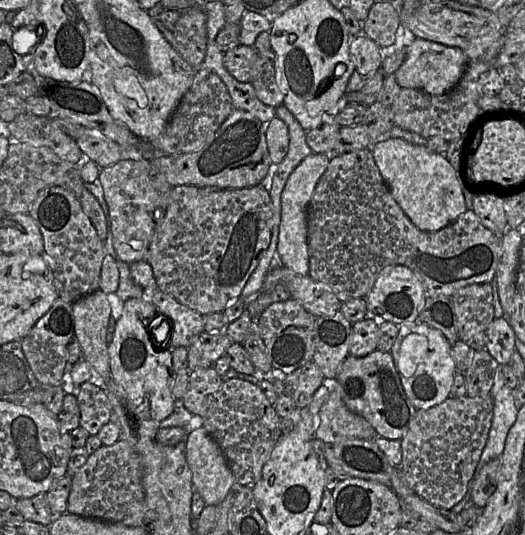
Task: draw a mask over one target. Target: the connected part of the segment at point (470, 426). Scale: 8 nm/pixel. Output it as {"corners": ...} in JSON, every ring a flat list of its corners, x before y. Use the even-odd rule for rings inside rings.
{"corners":[[490,395,457,398,449,396,442,403,417,409,401,438,400,469,416,495,439,508,451,510,466,495,477,464,486,445,493,417]]}

